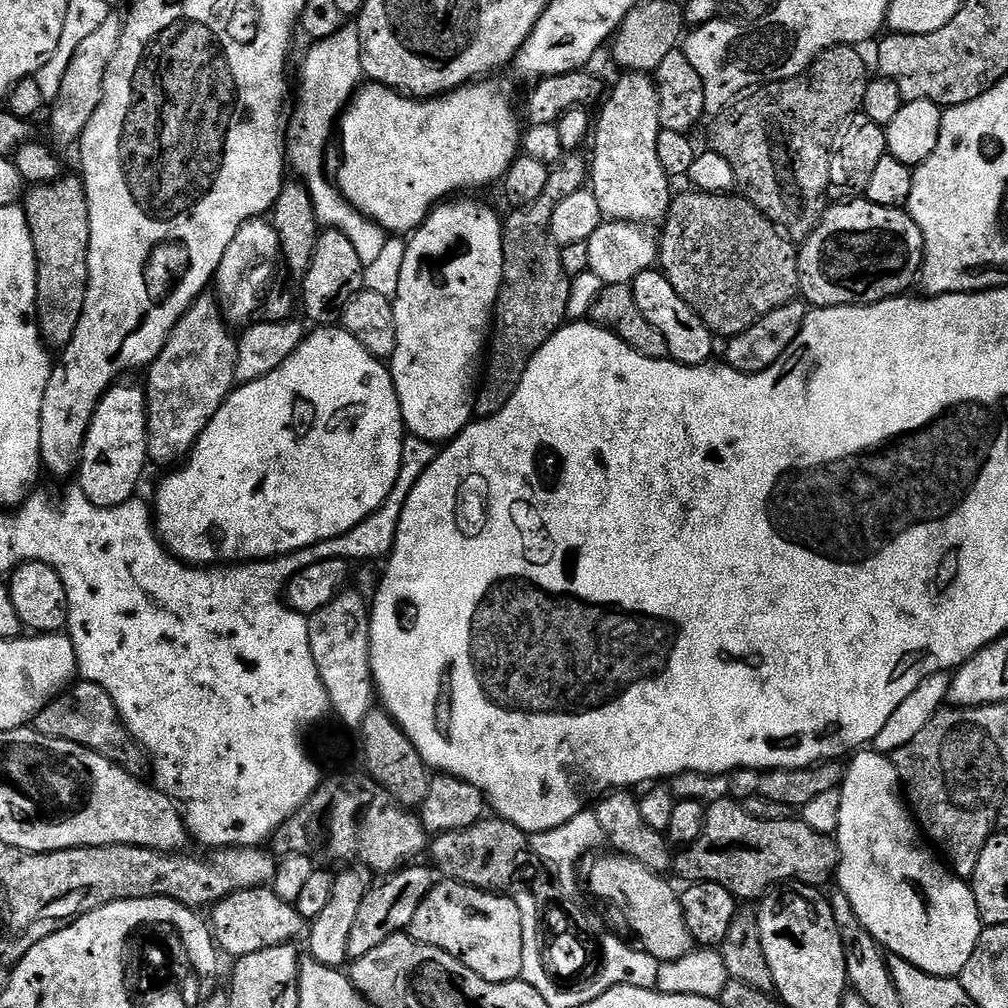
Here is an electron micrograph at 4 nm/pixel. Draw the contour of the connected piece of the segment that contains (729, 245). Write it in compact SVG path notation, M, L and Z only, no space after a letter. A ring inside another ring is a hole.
M687 190L675 197L663 221L664 233L658 236L658 268L664 277L678 290L682 302L702 318L704 325L712 331L713 337L731 338L750 330L754 322L766 318L770 310L786 306L800 296L800 279L798 278L797 245L781 232L780 227L762 210L753 206L740 194L721 194L718 192L701 192Z

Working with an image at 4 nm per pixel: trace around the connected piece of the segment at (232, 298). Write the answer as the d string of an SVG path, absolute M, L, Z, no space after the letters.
M271 219L248 220L240 227L238 234L234 234L226 254L222 254L214 281L214 295L220 304L220 313L229 325L247 325L259 313L268 286L277 275L276 264L278 268L281 260L280 239Z

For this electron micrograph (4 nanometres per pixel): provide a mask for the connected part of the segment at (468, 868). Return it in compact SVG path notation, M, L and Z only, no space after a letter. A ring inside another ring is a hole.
M485 818L480 823L470 826L465 832L444 834L433 839L430 844L432 860L440 864L444 860L444 852L453 848L456 851L455 879L471 888L483 888L485 892L504 894L508 887L528 868L530 860L530 840L527 835L518 834L517 829L508 826L499 818Z

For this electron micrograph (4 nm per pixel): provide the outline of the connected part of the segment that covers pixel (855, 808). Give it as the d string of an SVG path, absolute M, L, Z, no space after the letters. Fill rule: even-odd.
M861 750L851 760L852 765L847 765L838 789L841 808L834 835L838 853L834 876L837 881L840 879L839 891L850 898L854 914L858 914L862 926L866 926L881 948L935 976L959 977L966 962L970 962L970 954L974 954L982 931L972 885L960 879L922 839L922 833L898 791L896 766L891 759L883 752Z

